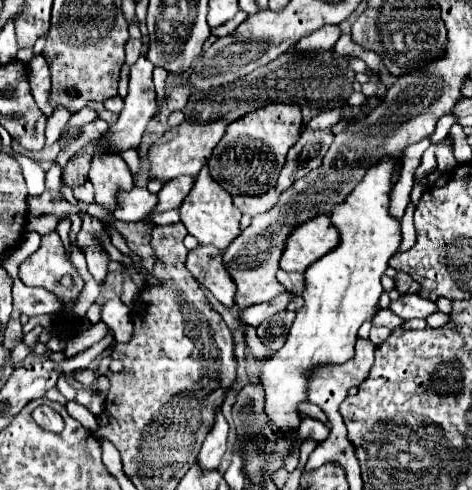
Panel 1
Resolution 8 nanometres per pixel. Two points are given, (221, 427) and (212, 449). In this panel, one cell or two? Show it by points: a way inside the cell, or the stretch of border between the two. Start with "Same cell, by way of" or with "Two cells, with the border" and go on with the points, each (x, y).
Same cell, by way of (218, 438)

